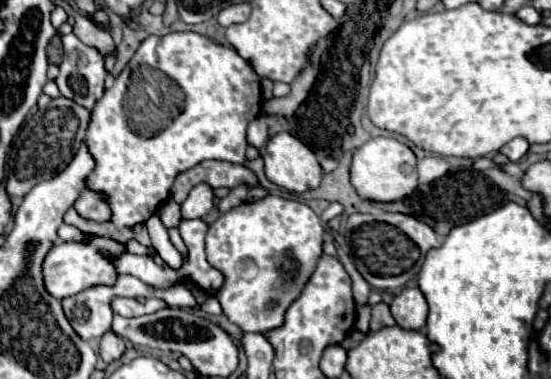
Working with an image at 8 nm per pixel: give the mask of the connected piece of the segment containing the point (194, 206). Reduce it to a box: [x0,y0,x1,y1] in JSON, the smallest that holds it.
[181,182,213,219]

